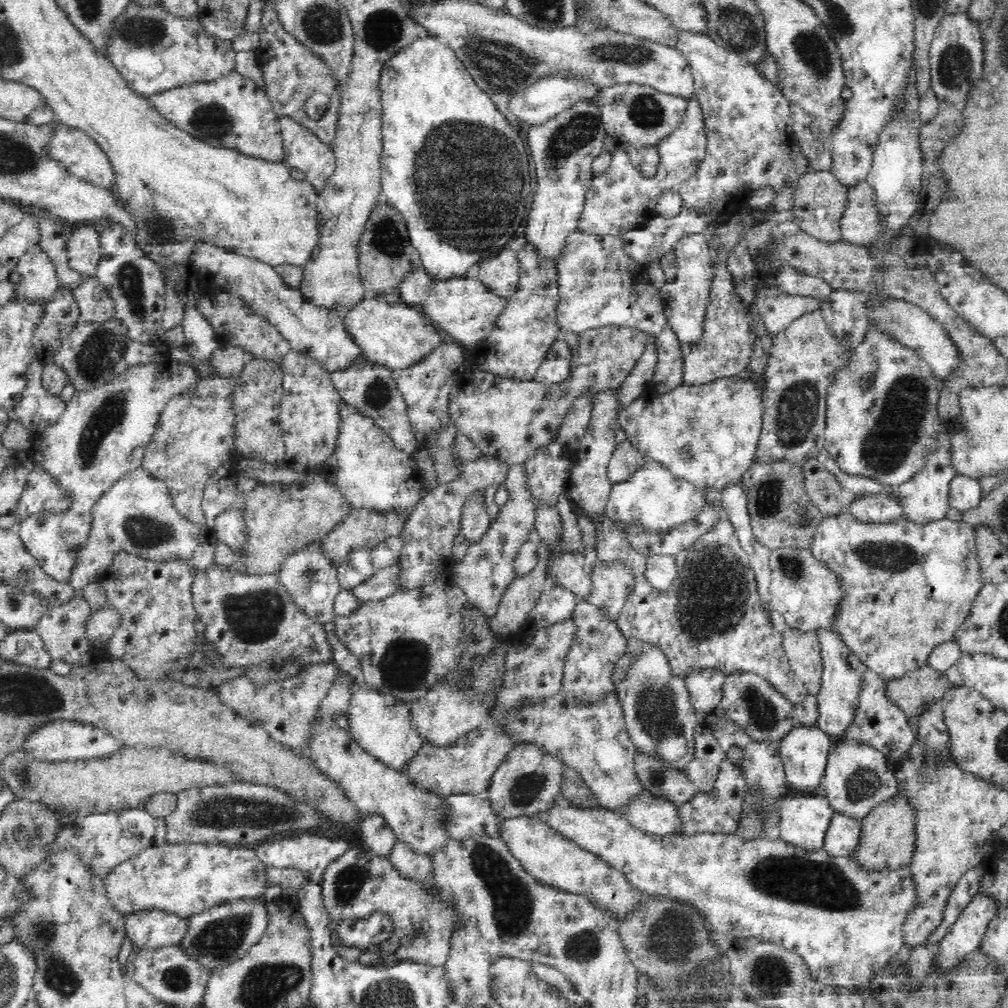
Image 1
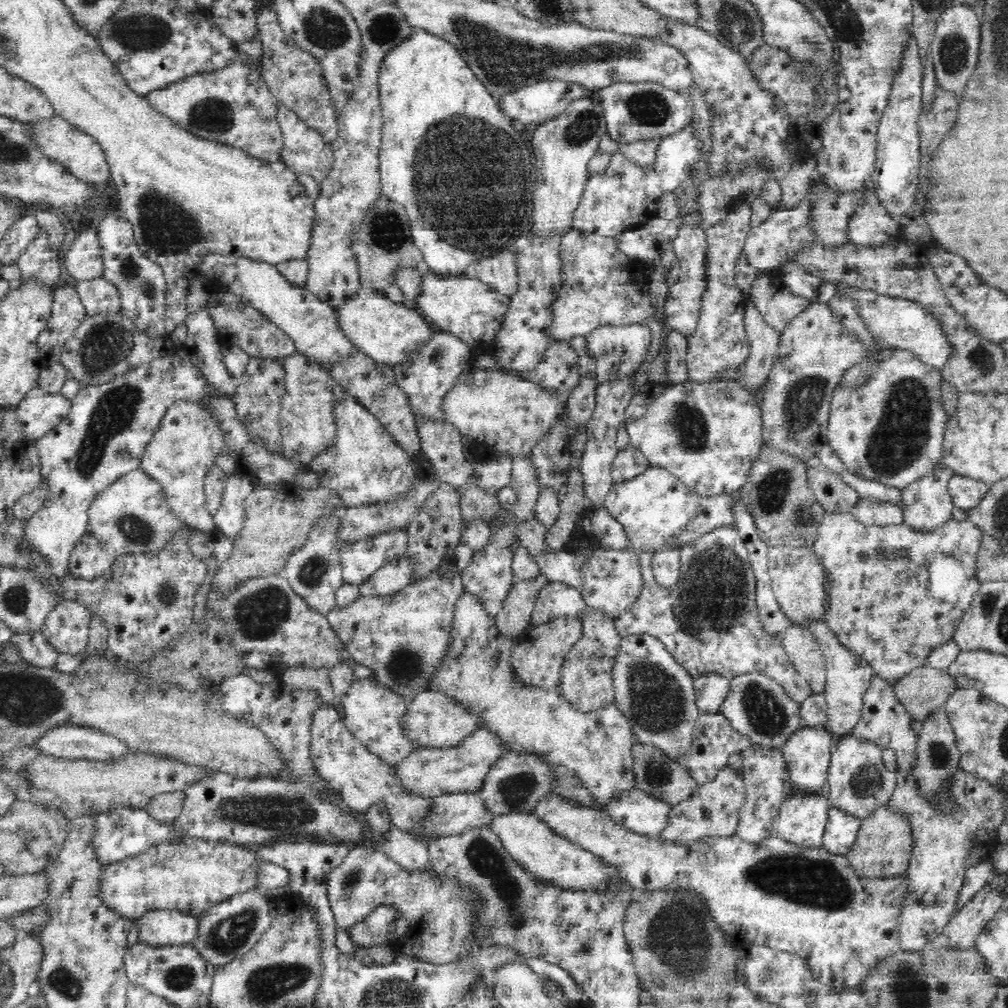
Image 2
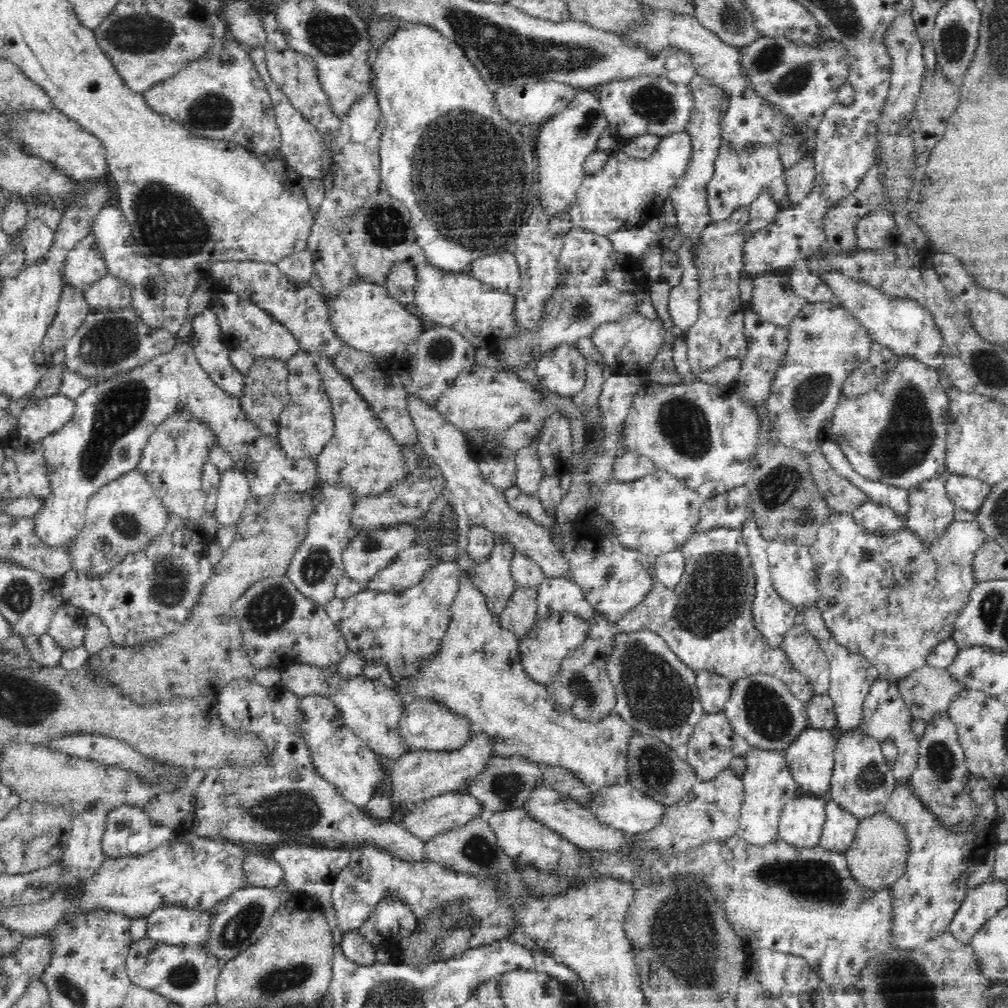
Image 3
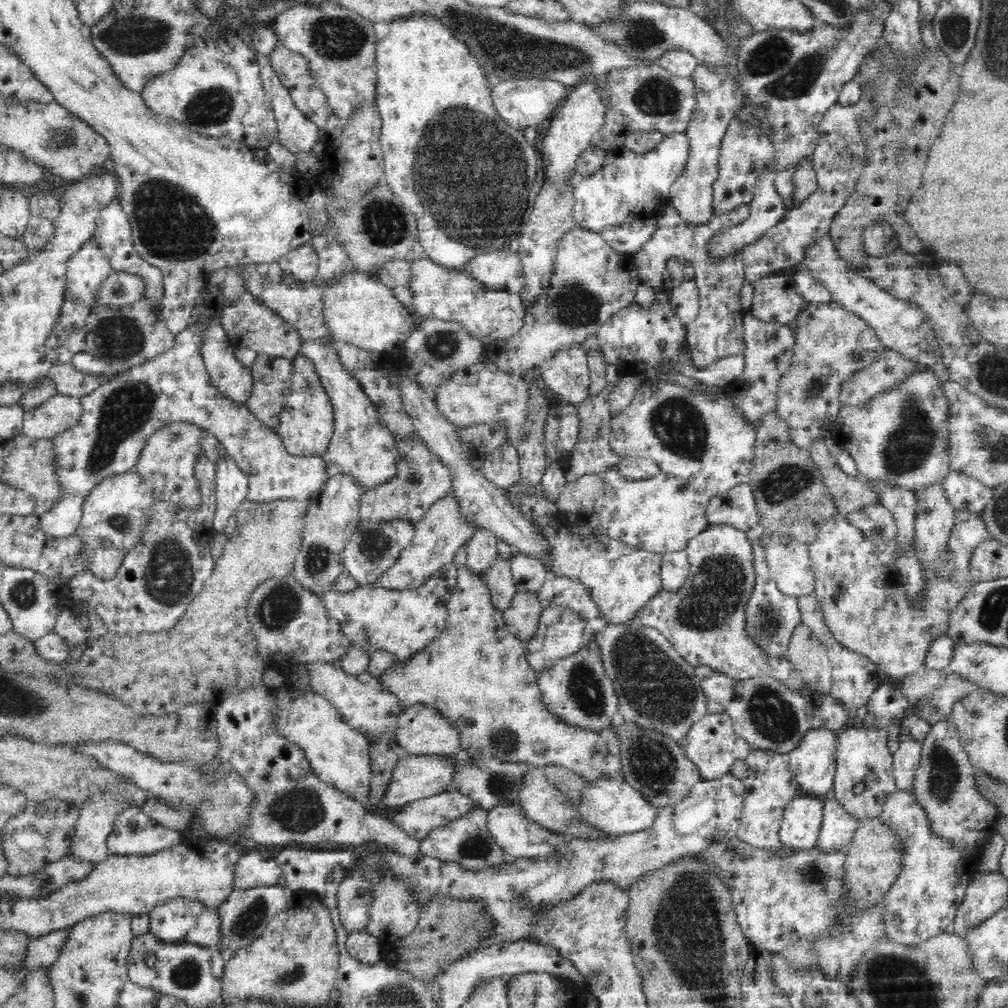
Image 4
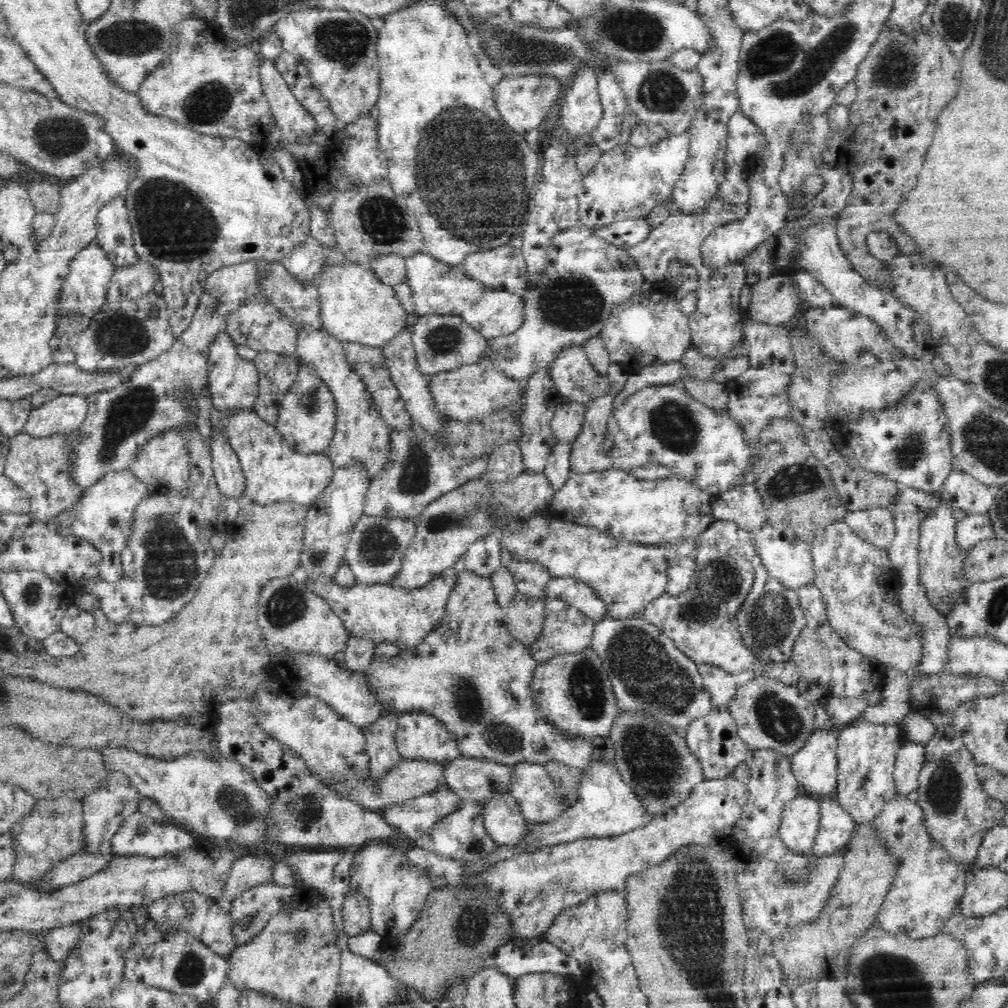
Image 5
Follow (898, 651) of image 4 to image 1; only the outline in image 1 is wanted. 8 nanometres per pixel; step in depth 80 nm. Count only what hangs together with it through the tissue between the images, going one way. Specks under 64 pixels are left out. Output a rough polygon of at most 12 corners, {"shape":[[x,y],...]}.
{"shape":[[826,515],[831,629],[886,682],[983,585],[976,528]]}

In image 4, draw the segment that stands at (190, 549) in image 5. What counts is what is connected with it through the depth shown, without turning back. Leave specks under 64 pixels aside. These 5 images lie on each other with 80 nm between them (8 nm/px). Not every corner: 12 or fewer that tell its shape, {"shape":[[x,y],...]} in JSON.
{"shape":[[216,465],[192,509],[154,499],[114,581],[63,594],[111,631],[168,630],[214,570]]}

